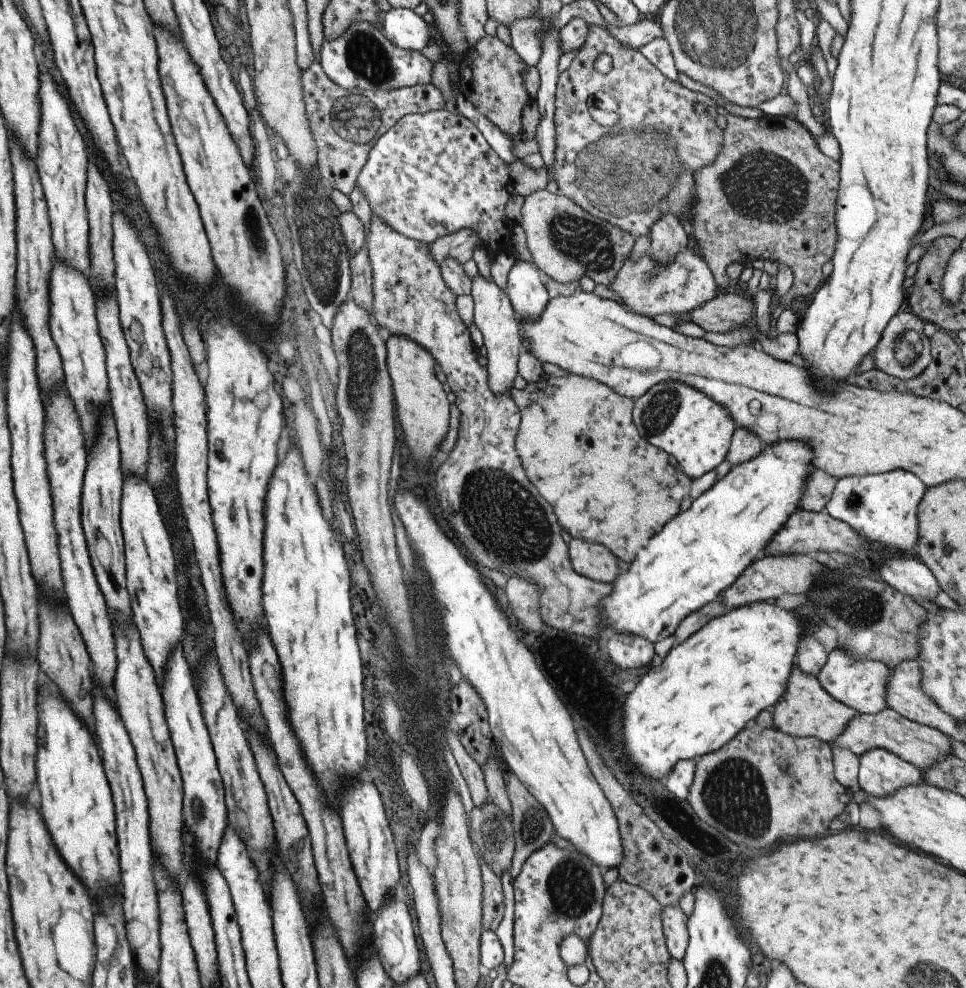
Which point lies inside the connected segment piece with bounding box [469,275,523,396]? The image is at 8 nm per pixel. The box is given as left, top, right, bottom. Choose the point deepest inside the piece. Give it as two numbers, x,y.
494,316

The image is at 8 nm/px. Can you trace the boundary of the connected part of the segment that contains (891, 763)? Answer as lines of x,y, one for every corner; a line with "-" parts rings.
868,750
859,756
859,764
860,789
874,798
894,796
904,786
926,783
919,768
888,750

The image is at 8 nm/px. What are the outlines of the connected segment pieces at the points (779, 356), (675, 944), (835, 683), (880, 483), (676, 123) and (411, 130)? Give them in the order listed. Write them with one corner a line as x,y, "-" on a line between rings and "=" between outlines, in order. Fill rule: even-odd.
754,329
754,336
758,343
757,347
776,358
776,360
795,364
799,367
802,366
802,362
798,358
799,342
796,333
778,333
775,336
767,337
=
678,904
662,906
662,926
668,952
682,961
689,943
687,916
=
837,647
831,651
826,659
824,668
818,674
818,680
822,688
836,698
838,702
846,704
848,708
854,708
858,713
878,714
888,708
884,692
886,692
886,680
890,676
892,667
884,662
874,660
854,660
850,658
842,648
=
898,469
892,472
875,475
846,476
837,480
832,498
826,504
828,514
852,526
856,534
860,534
870,544
882,544
889,551
906,553
916,549
919,538
918,505
926,492
927,486
913,472
=
589,24
588,28
586,42
580,47
580,52
576,54
570,67
560,73
555,92
556,154
550,174
558,184
559,192
586,212
633,234
635,240
650,236
651,226
665,214
672,214
680,222
686,214
689,222
692,222
696,204
694,174
716,160
724,142
724,130
716,123
718,104
704,93
690,91
678,80
668,79
638,49
622,46
614,36
610,36
604,26
-
600,54
607,54
612,58
612,68
606,74
594,68
-
599,90
608,92
620,104
620,122
610,128
594,122
588,112
588,105
-
700,102
708,108
706,114
696,114
694,106
=
445,109
428,114
407,114
378,137
368,160
358,176
358,186
370,205
372,214
384,220
394,232
431,245
447,234
472,230
478,238
475,248
500,248
502,241
510,247
513,223
506,216
506,204
514,196
508,165
494,152
476,125
464,115

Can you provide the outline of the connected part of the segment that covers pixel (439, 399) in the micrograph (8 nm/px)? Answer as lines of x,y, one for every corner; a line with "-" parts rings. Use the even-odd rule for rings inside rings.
392,334
385,342
387,348
388,374
392,380
396,416
404,430
404,440
410,448
414,462
426,470
434,452
440,449
442,440
448,434
450,405
443,389
443,380
435,371
434,356
406,336

